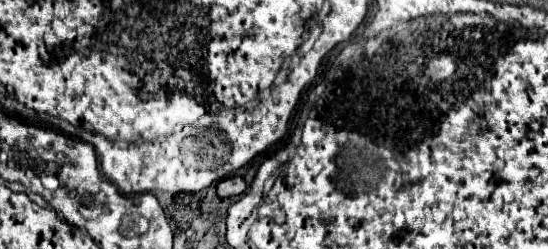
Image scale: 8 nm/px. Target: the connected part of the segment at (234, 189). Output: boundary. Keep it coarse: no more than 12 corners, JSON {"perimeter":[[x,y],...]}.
{"perimeter":[[242,177],[222,179],[216,187],[220,197],[242,195],[246,183]]}

